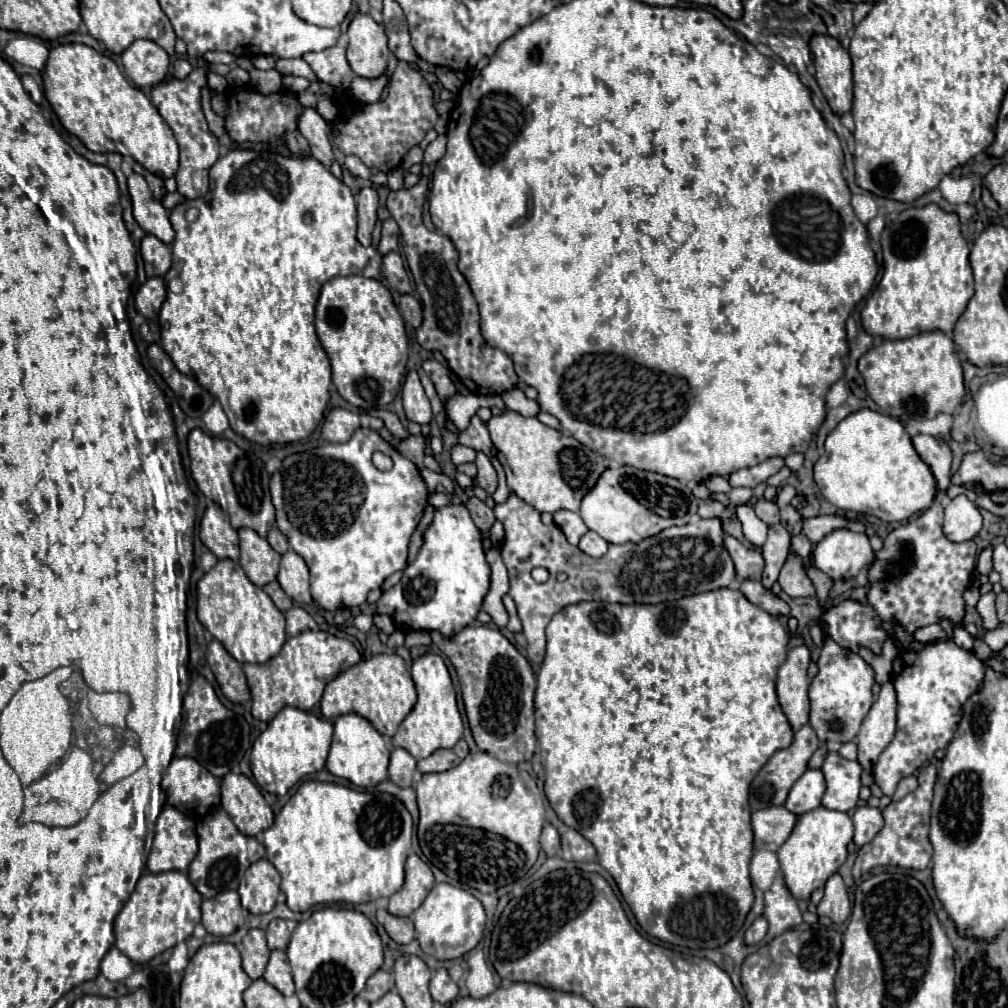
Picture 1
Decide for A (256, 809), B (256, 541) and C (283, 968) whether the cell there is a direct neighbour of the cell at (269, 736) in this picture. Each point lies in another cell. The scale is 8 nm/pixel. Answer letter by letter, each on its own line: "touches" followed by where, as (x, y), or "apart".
A: touches (256, 784)
B: apart
C: apart

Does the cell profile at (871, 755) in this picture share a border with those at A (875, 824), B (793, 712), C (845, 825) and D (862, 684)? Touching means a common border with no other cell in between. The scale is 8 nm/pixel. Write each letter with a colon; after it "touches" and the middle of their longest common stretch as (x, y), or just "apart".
A: apart
B: apart
C: apart
D: touches (863, 719)

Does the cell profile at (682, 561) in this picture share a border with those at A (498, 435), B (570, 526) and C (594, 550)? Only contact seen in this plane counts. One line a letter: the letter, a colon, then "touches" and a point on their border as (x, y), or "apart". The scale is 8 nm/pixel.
A: touches (526, 502)
B: touches (564, 535)
C: touches (592, 556)

